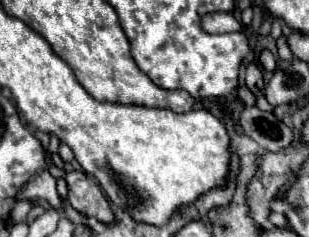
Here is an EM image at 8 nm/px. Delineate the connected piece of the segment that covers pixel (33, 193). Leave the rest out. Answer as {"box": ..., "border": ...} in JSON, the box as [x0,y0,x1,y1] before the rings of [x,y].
{"box":[18,170,60,204],"border":[[[44,170],[42,174],[38,174],[20,194],[18,198],[42,198],[42,200],[48,200],[50,204],[60,200],[58,198],[58,192],[56,192],[56,178]]]}

